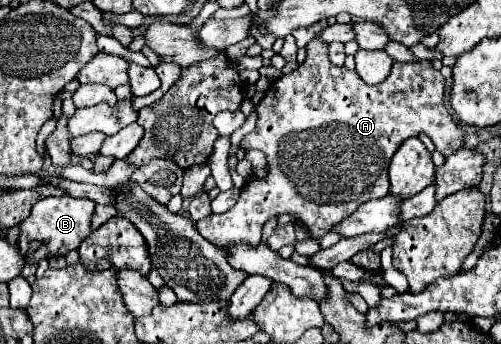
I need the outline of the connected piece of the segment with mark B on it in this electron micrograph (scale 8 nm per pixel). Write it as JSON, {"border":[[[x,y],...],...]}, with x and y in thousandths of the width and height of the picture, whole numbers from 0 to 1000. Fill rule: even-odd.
{"border":[[[136,564],[128,570],[100,570],[64,599],[64,616],[52,640],[36,651],[36,715],[52,750],[52,767],[76,767],[80,756],[96,756],[104,744],[132,744],[140,727],[156,727],[164,698],[184,674],[184,622],[188,622],[184,581],[156,581]],[[76,703],[80,721],[60,733],[60,709]]]}

